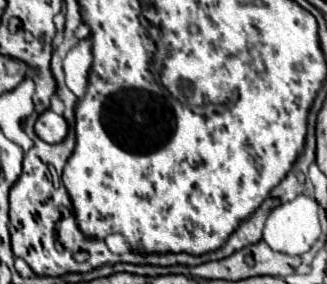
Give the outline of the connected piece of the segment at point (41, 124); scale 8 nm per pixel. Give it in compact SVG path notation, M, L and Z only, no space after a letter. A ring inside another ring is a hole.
M45 110L37 122L35 122L35 134L43 140L43 142L49 142L49 144L55 144L55 142L61 142L67 134L67 122L61 114L55 114L53 110Z

